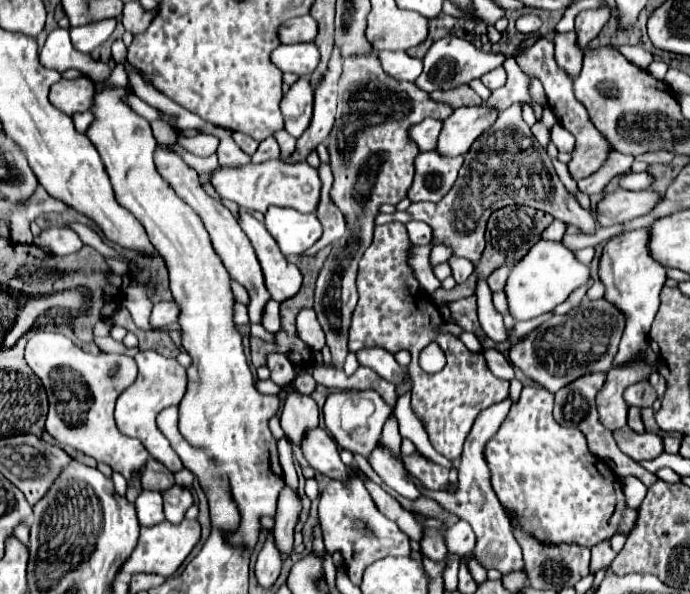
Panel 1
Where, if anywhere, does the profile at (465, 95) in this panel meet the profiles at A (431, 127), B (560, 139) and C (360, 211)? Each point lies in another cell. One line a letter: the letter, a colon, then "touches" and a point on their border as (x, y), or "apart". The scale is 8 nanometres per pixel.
A: apart
B: apart
C: touches (442, 101)

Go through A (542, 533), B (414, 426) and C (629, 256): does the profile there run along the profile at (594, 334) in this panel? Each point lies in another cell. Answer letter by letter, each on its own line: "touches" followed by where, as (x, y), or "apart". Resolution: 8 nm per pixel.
A: touches (545, 388)
B: apart
C: touches (624, 326)

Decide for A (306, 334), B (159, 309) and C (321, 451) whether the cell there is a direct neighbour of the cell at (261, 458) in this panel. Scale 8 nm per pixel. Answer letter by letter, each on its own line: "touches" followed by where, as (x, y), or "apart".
A: apart
B: touches (179, 308)
C: apart

